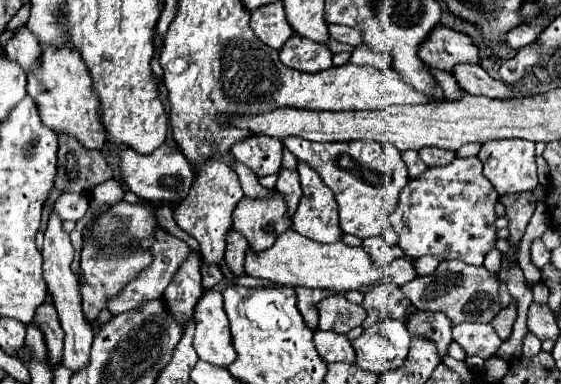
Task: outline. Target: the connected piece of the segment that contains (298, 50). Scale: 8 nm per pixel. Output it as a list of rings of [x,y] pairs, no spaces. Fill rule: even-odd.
[[[291,35],[289,41],[279,51],[281,61],[297,71],[323,71],[331,67],[333,53],[315,41],[303,39],[299,35]]]

